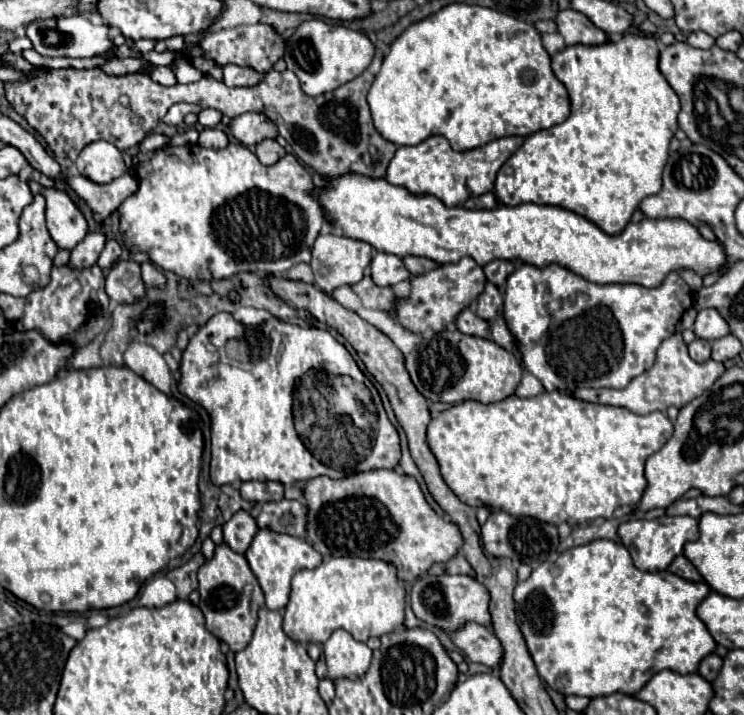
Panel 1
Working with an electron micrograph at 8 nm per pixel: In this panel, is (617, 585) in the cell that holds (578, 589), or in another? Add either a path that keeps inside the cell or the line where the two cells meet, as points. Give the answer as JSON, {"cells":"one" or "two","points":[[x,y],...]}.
{"cells":"one","points":[[602,588],[610,582]]}

